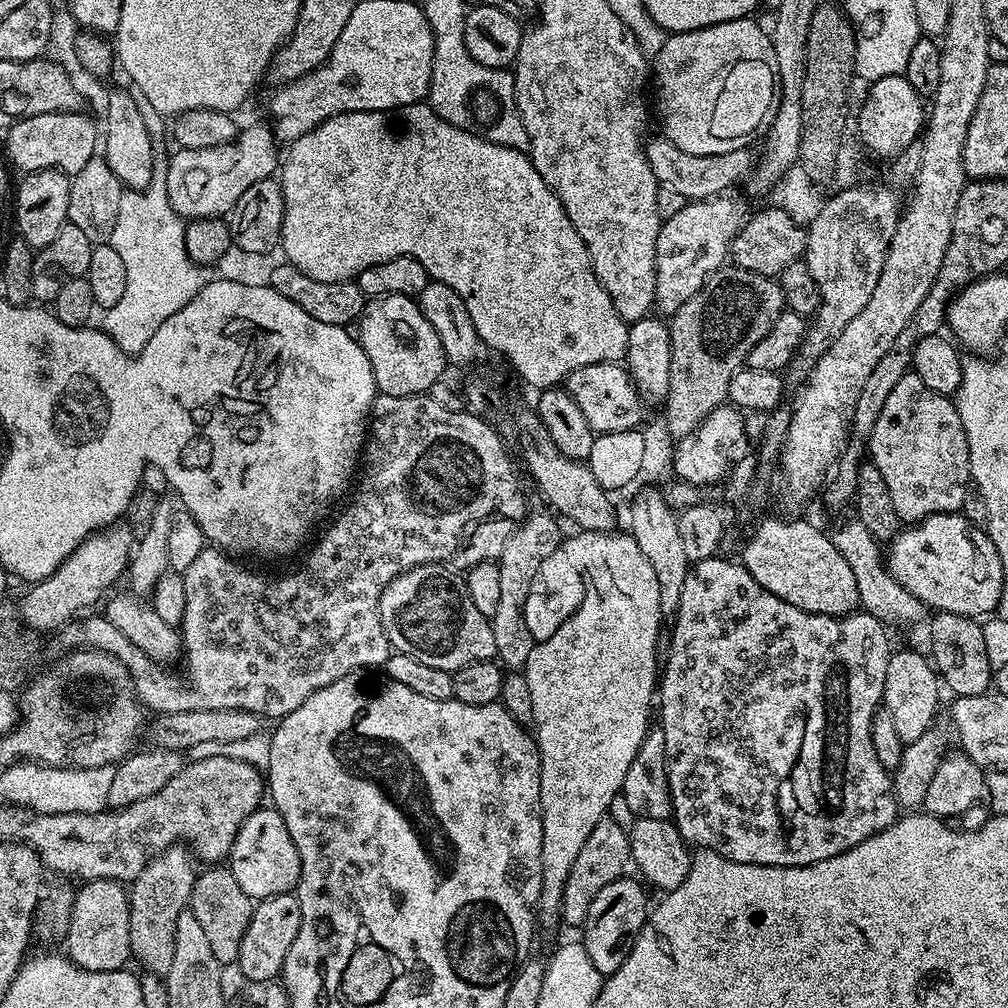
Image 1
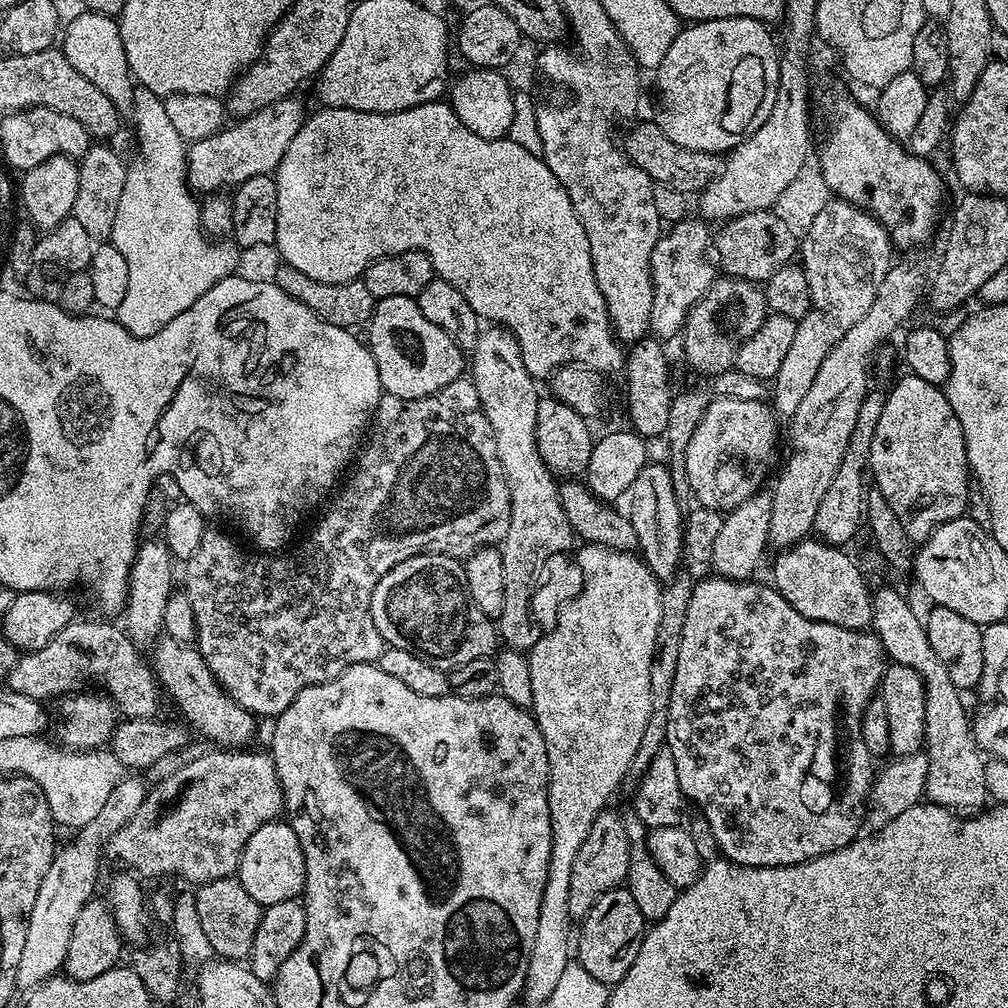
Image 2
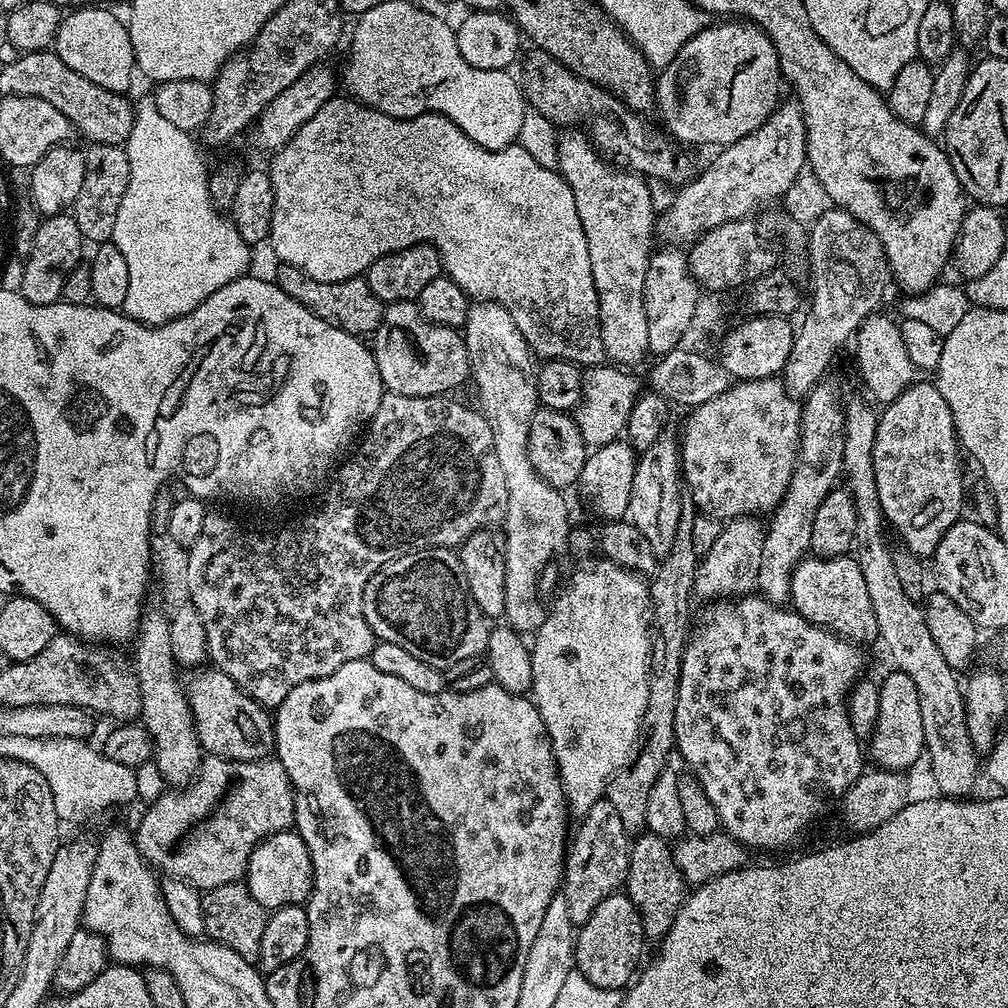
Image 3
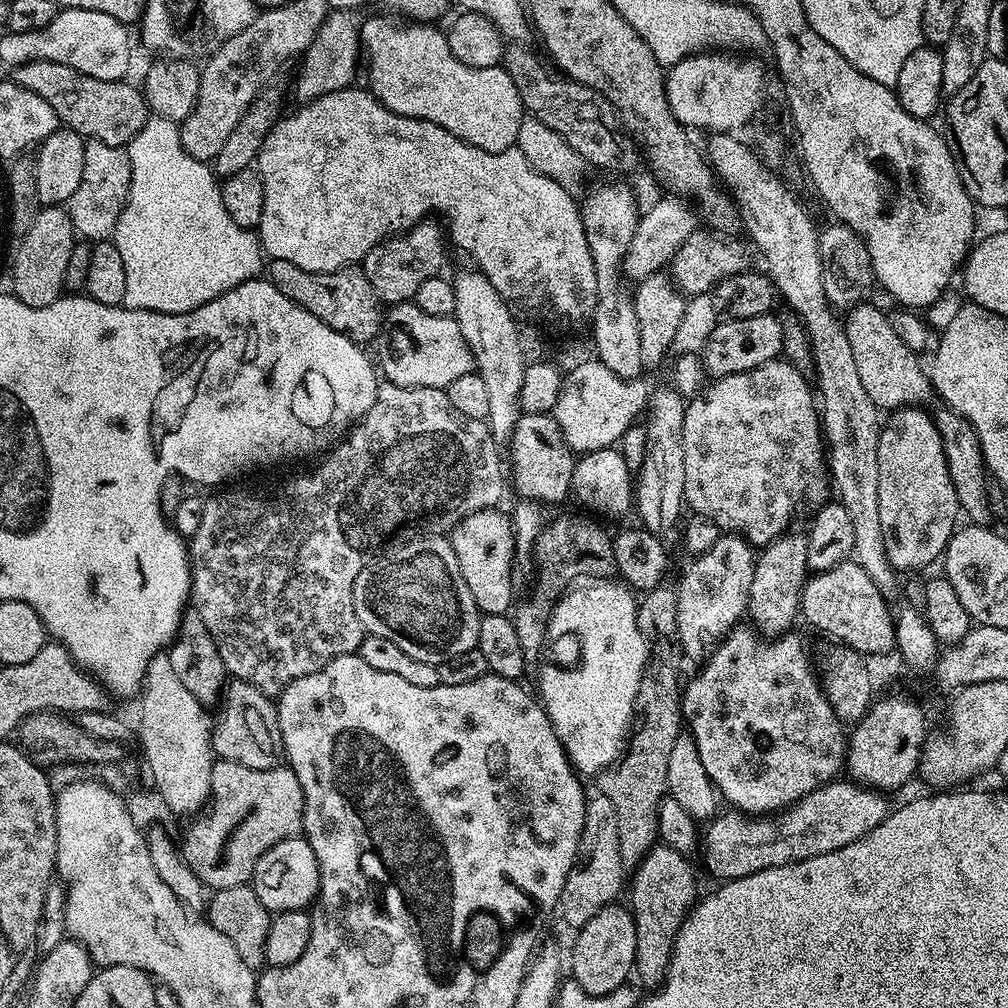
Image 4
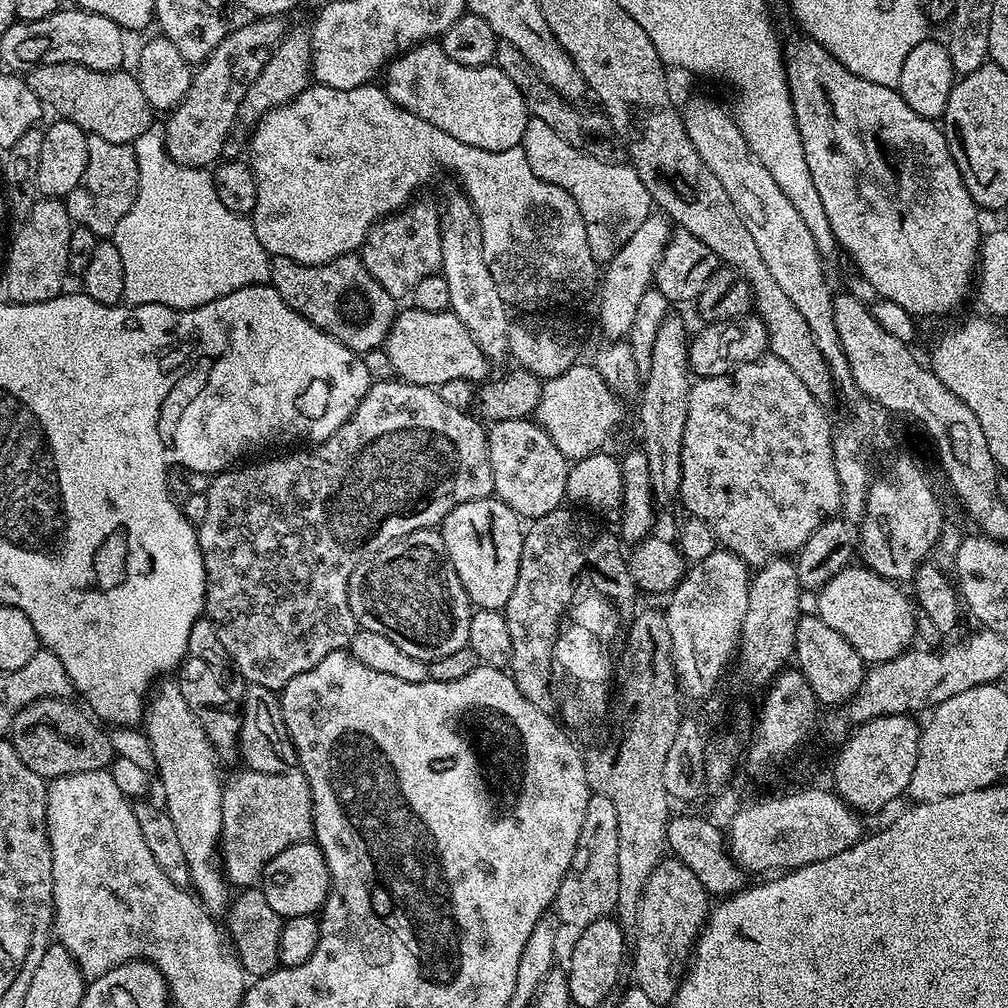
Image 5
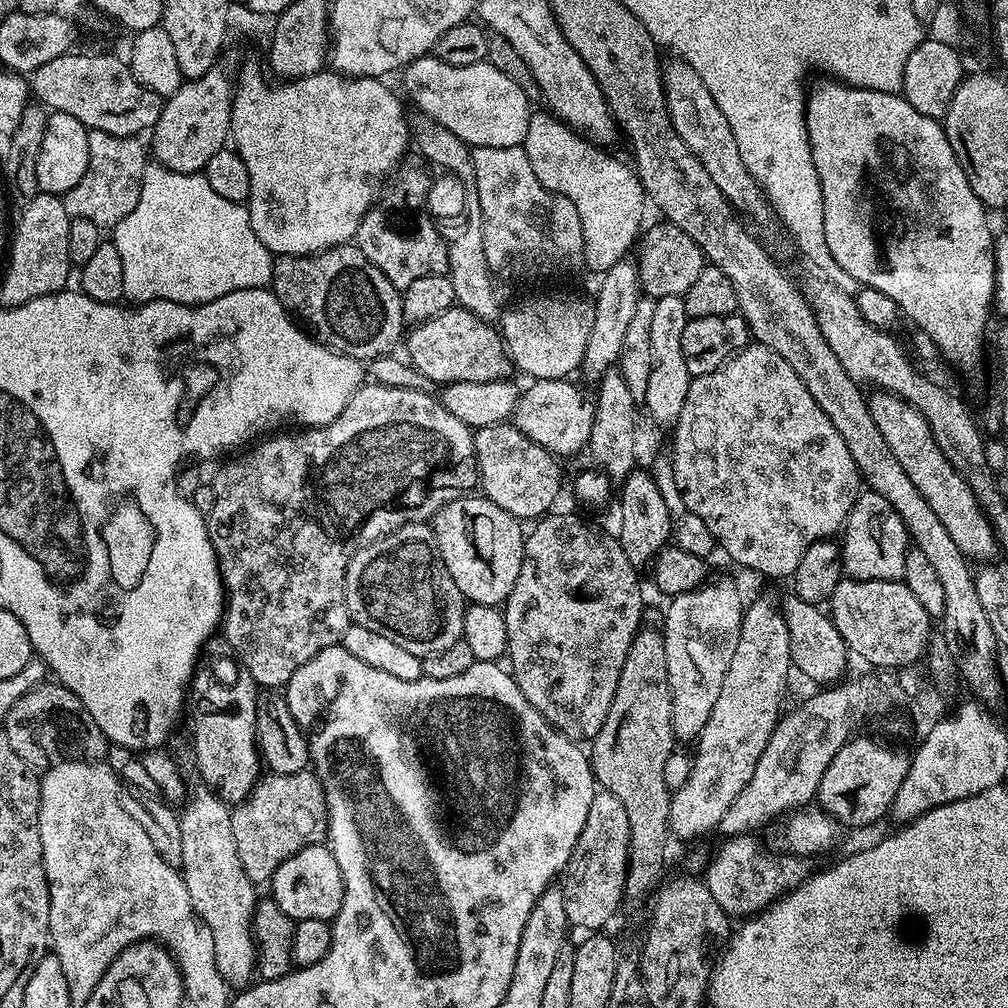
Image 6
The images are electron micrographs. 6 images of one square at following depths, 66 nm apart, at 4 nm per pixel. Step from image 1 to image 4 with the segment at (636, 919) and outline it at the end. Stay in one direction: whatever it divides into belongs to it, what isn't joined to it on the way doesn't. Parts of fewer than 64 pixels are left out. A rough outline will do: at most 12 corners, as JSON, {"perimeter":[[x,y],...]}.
{"perimeter":[[620,902],[575,933],[571,979],[605,996],[629,983],[636,923]]}

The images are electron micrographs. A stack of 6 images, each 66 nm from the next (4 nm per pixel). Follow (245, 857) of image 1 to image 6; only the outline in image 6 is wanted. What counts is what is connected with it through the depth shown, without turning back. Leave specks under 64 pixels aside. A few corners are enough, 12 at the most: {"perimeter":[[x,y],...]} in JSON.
{"perimeter":[[327,843],[274,870],[270,899],[294,922],[331,921],[344,901]]}

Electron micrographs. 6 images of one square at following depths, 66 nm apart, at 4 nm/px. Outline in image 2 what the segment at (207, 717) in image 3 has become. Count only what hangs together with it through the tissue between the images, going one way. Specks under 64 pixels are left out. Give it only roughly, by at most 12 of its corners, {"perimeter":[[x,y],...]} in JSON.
{"perimeter":[[164,634],[150,664],[205,741],[251,745],[257,717],[224,693],[199,647]]}

